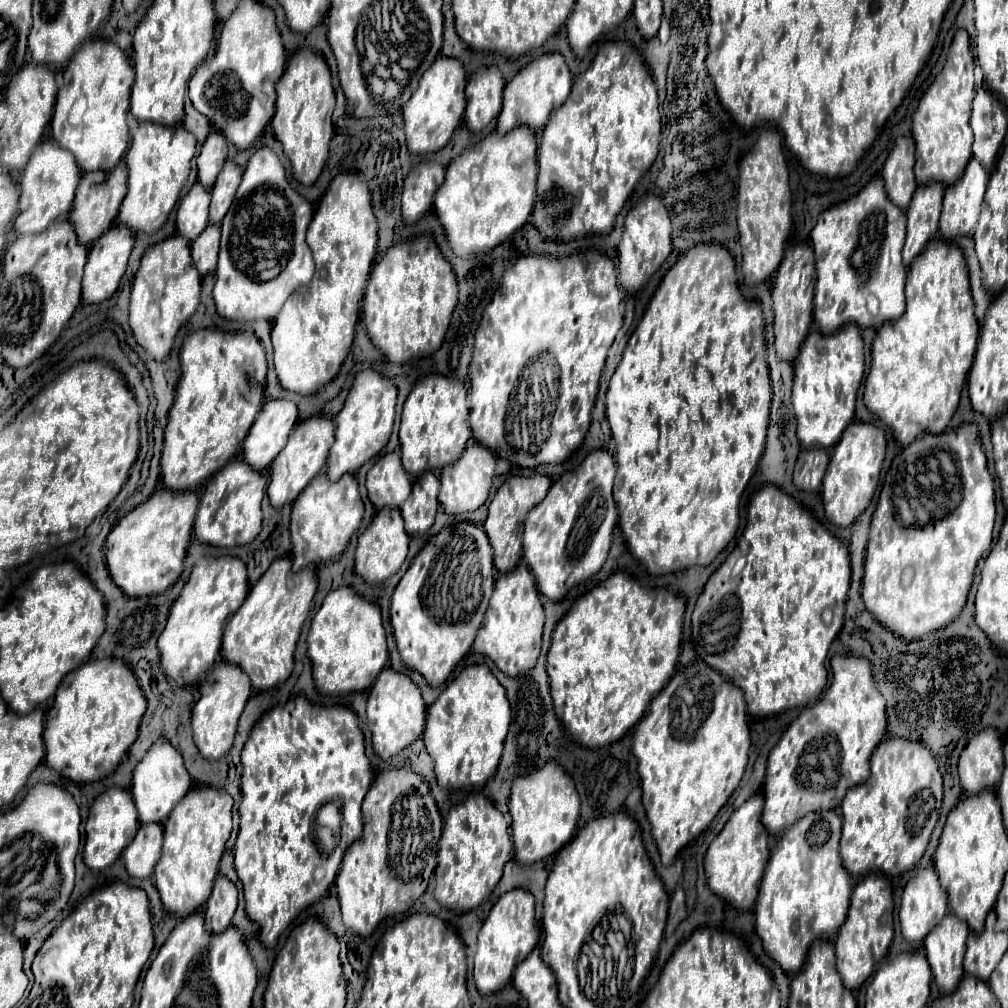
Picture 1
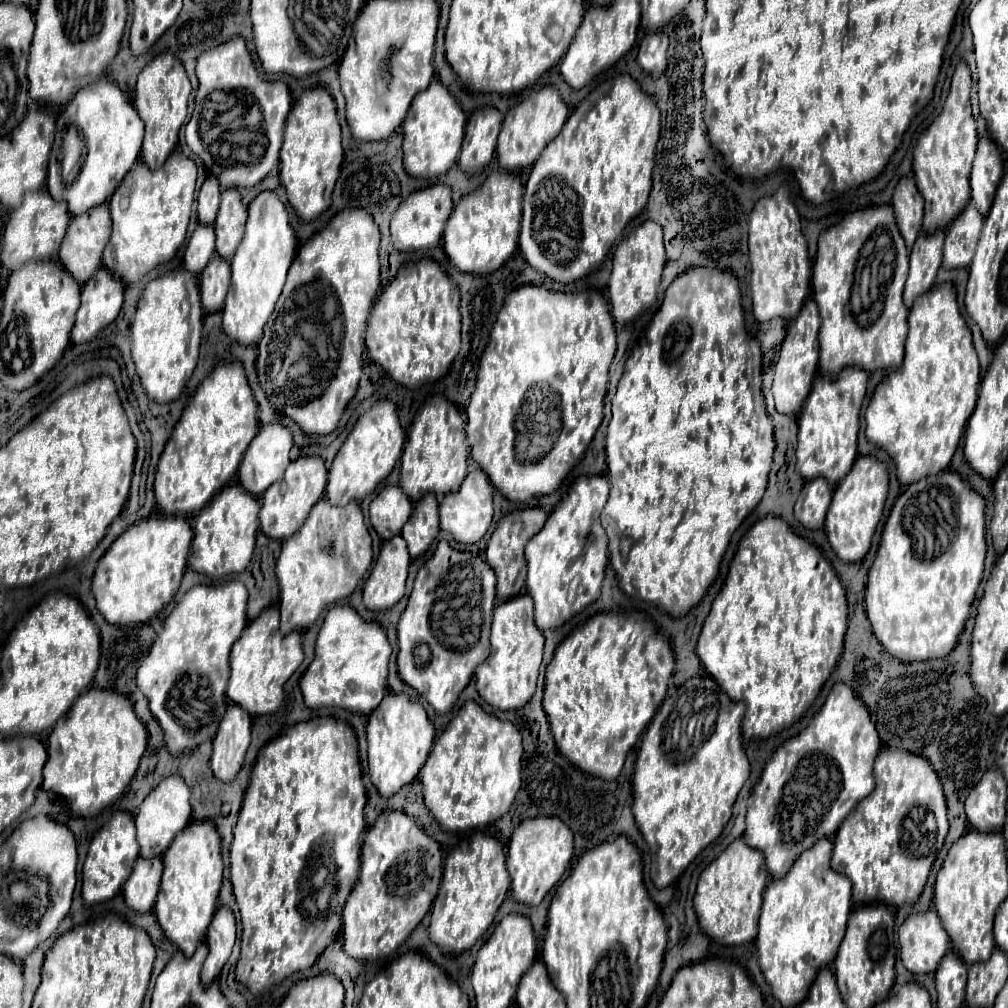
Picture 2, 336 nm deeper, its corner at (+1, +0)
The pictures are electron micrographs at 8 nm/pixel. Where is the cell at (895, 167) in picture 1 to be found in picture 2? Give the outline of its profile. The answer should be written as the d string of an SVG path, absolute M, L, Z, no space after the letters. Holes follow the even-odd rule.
M912 174L900 178L894 190L892 206L894 206L900 234L906 242L906 248L910 250L918 232L922 230L922 208L924 208L924 200L920 198L920 192L916 190L916 182Z

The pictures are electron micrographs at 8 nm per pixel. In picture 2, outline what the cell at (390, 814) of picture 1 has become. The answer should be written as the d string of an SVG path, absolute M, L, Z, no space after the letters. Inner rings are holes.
M384 810L366 830L360 856L360 876L344 906L344 952L356 960L392 954L420 924L436 898L442 878L442 852L414 816Z

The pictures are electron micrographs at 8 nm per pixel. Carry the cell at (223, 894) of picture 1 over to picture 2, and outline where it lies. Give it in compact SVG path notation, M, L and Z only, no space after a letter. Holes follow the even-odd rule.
M220 906L214 912L214 918L212 918L208 932L206 932L206 944L208 944L210 952L208 952L208 958L202 966L202 976L200 976L204 986L208 986L212 980L216 980L220 976L222 966L230 958L234 942L236 942L234 914L228 906Z

